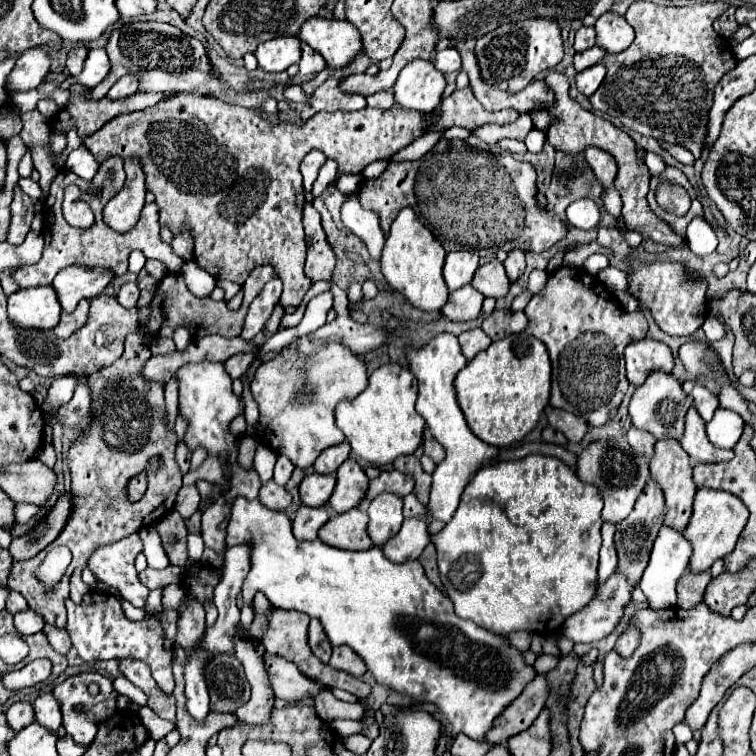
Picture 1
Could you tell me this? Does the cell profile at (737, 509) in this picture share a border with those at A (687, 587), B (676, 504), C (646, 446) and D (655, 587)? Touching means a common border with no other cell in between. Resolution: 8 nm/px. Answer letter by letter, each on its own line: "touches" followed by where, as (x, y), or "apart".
A: touches (697, 571)
B: touches (691, 511)
C: apart
D: touches (691, 546)

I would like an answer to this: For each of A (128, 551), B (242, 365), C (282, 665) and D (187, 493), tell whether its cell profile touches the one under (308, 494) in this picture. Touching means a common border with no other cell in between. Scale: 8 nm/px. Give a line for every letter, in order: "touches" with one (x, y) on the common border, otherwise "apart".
A: apart
B: apart
C: apart
D: apart

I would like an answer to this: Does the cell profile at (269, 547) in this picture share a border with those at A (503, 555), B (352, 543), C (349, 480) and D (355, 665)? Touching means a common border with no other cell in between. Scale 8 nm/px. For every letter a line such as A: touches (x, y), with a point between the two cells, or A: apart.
A: touches (469, 619)
B: touches (342, 548)
C: apart
D: touches (355, 652)

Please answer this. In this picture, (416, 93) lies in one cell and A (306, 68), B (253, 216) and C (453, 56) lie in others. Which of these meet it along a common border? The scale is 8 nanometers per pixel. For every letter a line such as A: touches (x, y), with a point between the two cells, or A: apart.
A: apart
B: touches (411, 109)
C: touches (436, 68)

